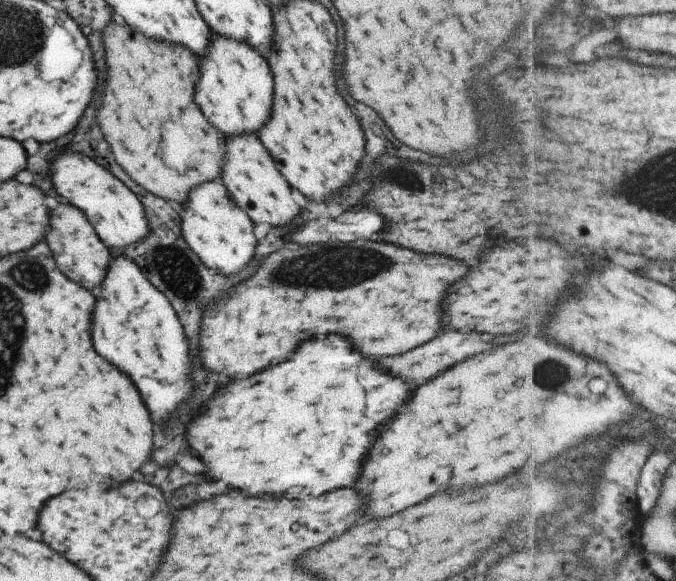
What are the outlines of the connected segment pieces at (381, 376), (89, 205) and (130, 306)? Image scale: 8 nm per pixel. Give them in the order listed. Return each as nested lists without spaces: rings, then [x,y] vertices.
[[[330,334],[328,338],[316,338],[316,340],[302,342],[300,350],[296,350],[290,360],[286,360],[278,366],[266,368],[262,372],[256,372],[248,380],[234,380],[224,390],[220,390],[220,394],[214,394],[214,398],[208,402],[208,410],[188,426],[188,442],[198,452],[200,460],[208,466],[208,476],[212,480],[216,480],[220,486],[236,488],[236,490],[240,490],[242,494],[248,494],[248,496],[262,496],[262,494],[286,496],[286,498],[322,496],[326,492],[356,484],[356,478],[360,478],[360,470],[362,470],[362,466],[368,458],[368,452],[374,446],[378,434],[384,430],[384,426],[396,414],[400,414],[402,404],[410,396],[412,396],[412,386],[408,386],[402,378],[396,378],[390,372],[382,372],[382,368],[376,364],[376,360],[370,360],[364,354],[354,352],[354,344],[352,344],[350,338],[340,338],[340,336]]]
[[[70,150],[56,158],[58,160],[50,164],[50,180],[54,190],[62,200],[76,206],[86,215],[96,234],[109,249],[118,250],[130,244],[138,244],[150,234],[150,226],[141,199],[108,168],[100,166],[93,158],[90,160],[84,153],[78,154]]]
[[[124,255],[110,258],[100,287],[92,322],[94,348],[102,358],[110,360],[118,370],[124,370],[124,374],[132,378],[152,414],[152,420],[156,424],[166,424],[176,408],[194,394],[194,382],[188,374],[188,342],[182,324],[166,296],[156,290],[142,276],[140,268]]]

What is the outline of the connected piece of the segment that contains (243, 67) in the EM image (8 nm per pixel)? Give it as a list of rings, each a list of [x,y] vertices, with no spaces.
[[[212,31],[208,52],[198,56],[200,82],[196,86],[196,104],[204,116],[226,136],[242,136],[258,132],[270,118],[274,78],[268,62],[246,42],[224,38]]]

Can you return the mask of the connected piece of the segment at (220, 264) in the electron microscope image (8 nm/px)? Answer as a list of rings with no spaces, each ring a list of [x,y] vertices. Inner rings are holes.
[[[212,180],[206,184],[200,184],[190,192],[188,204],[181,211],[180,230],[186,244],[198,254],[200,260],[214,272],[222,276],[232,276],[240,270],[244,270],[256,250],[256,236],[254,235],[253,220],[229,197],[229,192],[221,181]]]

